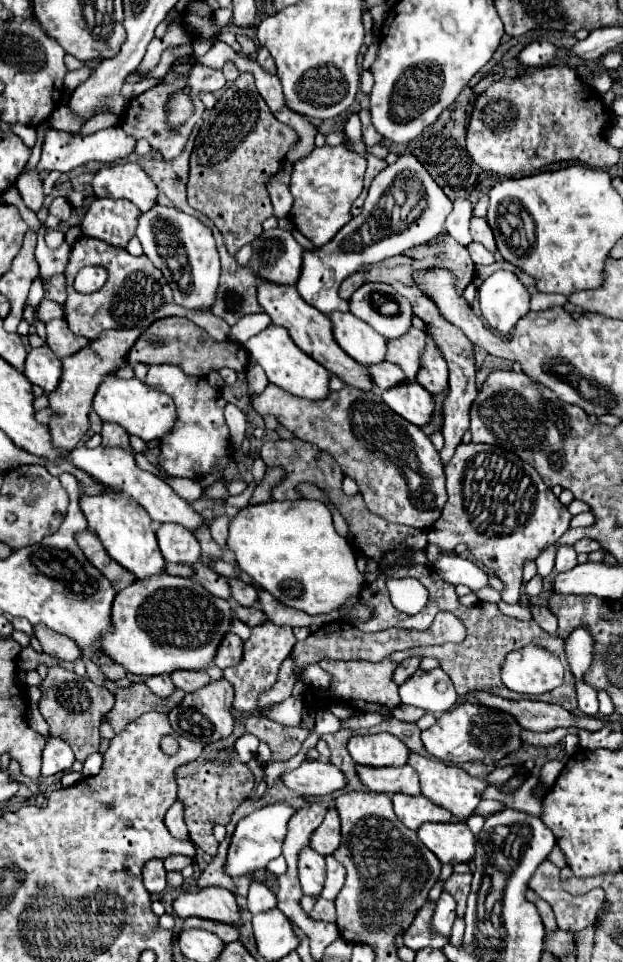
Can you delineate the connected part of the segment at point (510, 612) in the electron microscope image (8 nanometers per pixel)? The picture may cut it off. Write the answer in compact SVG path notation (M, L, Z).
M499 602L499 608L507 614L507 616L515 616L515 618L519 618L519 620L525 620L525 622L531 622L533 620L533 616L531 616L531 610L529 608L523 608L523 606L519 606L519 604L505 604L505 602Z

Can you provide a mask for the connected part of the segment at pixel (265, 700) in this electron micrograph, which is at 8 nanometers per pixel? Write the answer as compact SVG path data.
M287 658L279 668L279 678L277 678L275 686L269 692L261 694L259 708L263 708L265 704L271 704L271 702L275 702L275 704L283 702L291 696L291 690L293 690L293 684L295 684L295 678L291 676L291 672L293 672L293 662Z

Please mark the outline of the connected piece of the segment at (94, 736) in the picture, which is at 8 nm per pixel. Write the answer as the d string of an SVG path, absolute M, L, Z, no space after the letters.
M61 666L49 668L41 690L43 698L39 702L39 710L49 724L51 736L65 740L73 748L75 758L79 762L85 762L89 754L99 750L99 724L105 718L105 714L113 708L113 694L107 688L95 686L89 678L77 676L75 672L69 672Z

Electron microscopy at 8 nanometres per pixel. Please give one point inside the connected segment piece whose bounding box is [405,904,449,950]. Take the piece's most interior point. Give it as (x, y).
(419, 935)

